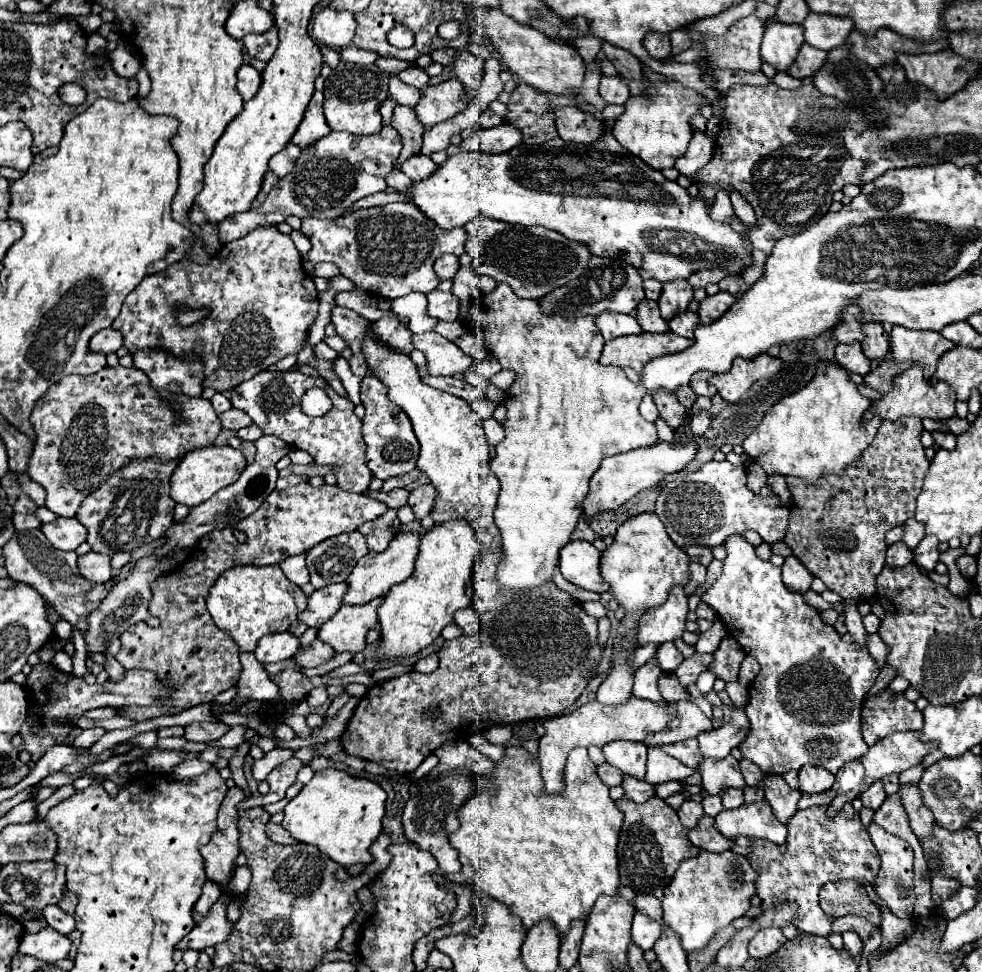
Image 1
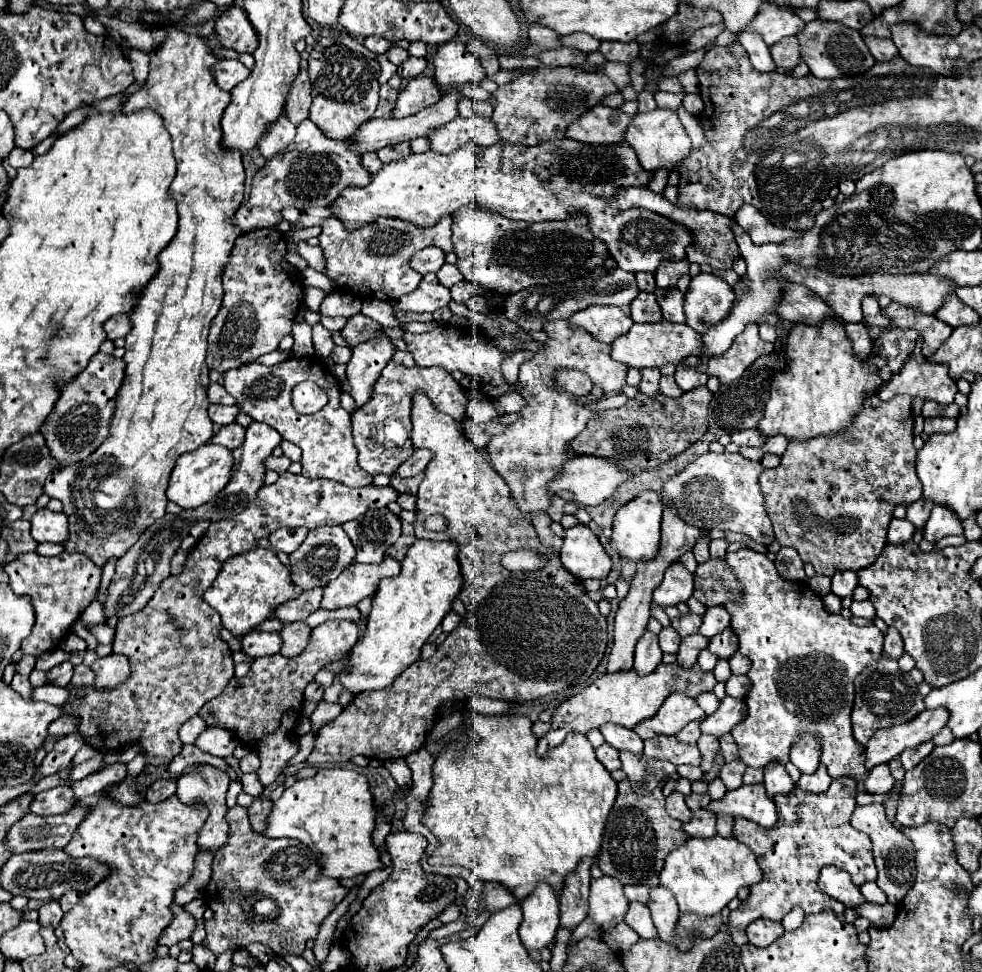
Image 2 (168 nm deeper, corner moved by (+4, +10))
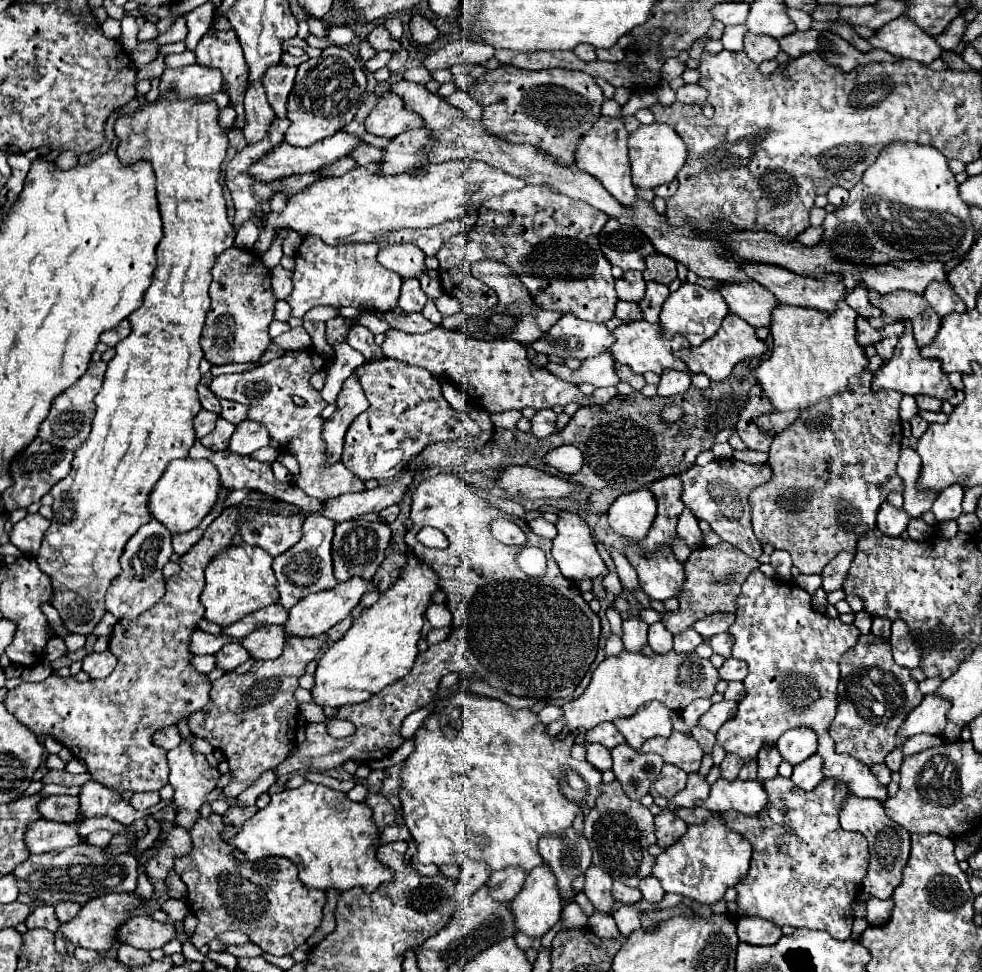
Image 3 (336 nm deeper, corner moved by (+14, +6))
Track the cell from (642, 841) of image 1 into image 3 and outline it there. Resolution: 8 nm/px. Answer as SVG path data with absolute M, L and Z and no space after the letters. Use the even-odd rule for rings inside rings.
M618 781L600 789L602 795L596 799L596 807L584 819L584 837L592 847L592 865L606 869L614 881L638 887L640 879L648 877L654 867L654 857L648 853L648 847L656 843L654 815L640 801L628 799Z

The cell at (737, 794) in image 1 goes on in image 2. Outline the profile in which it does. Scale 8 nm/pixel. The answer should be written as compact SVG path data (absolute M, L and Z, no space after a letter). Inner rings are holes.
M732 761L732 763L726 763L720 771L720 779L724 781L726 789L736 789L742 785L742 775L746 771L746 765L742 761Z

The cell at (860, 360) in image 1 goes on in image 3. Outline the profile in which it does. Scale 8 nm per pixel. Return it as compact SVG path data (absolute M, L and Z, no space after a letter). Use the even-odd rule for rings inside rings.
M858 317L856 319L856 339L862 347L868 347L868 345L874 345L880 341L880 333L866 319Z

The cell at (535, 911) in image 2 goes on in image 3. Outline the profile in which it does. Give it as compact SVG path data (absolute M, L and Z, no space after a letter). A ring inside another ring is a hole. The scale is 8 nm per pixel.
M548 865L530 871L522 891L512 901L512 913L518 933L524 933L532 939L542 937L560 921L562 899L558 895L556 877Z

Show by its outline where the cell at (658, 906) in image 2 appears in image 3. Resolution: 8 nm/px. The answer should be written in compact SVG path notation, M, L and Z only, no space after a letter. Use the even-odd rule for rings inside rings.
M652 875L646 877L646 879L642 879L640 885L638 885L638 889L642 891L642 897L644 897L648 903L660 903L662 897L664 897L662 885L660 885L658 879L654 879Z

